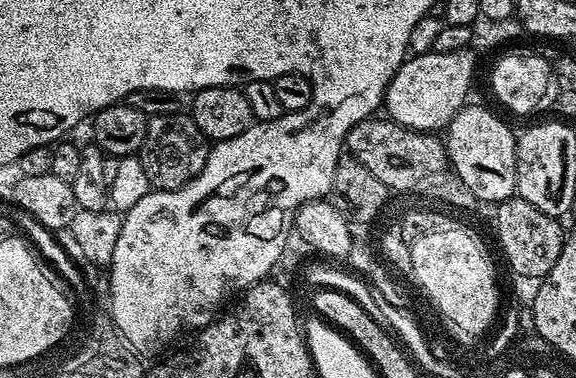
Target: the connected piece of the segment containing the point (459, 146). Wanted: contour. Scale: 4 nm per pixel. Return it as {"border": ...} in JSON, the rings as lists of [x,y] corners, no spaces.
{"border":[[[465,105],[447,125],[446,146],[448,161],[456,172],[460,181],[468,182],[468,189],[474,193],[473,197],[481,203],[495,205],[513,198],[516,195],[516,141],[517,136],[491,111],[488,107],[472,107]]]}

